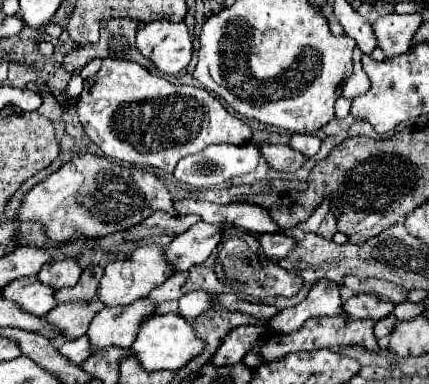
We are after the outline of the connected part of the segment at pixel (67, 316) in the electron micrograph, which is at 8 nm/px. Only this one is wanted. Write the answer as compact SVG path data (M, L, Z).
M89 301L89 303L65 303L65 305L57 305L53 307L53 311L49 311L49 315L45 315L43 319L55 327L59 331L59 337L65 341L73 341L79 339L81 335L85 335L93 315L103 309L101 301Z

